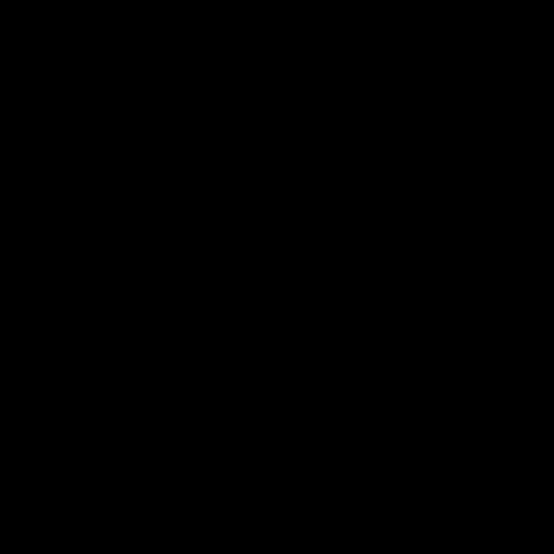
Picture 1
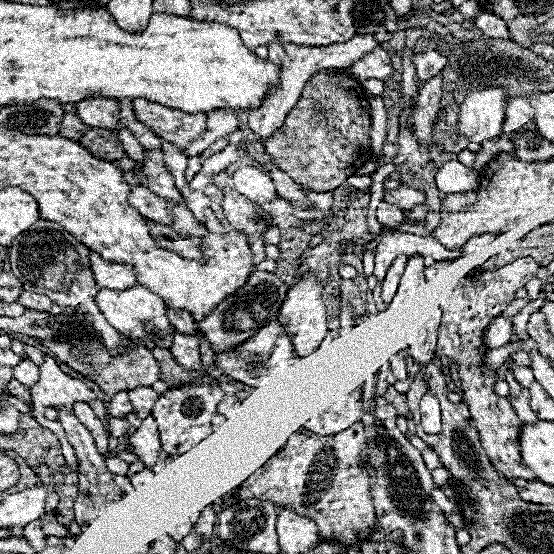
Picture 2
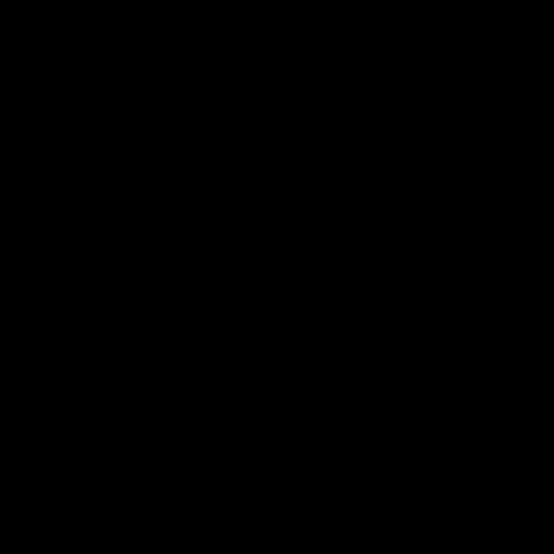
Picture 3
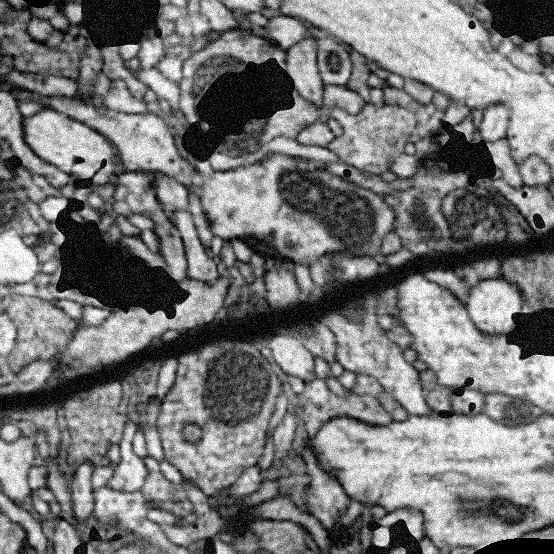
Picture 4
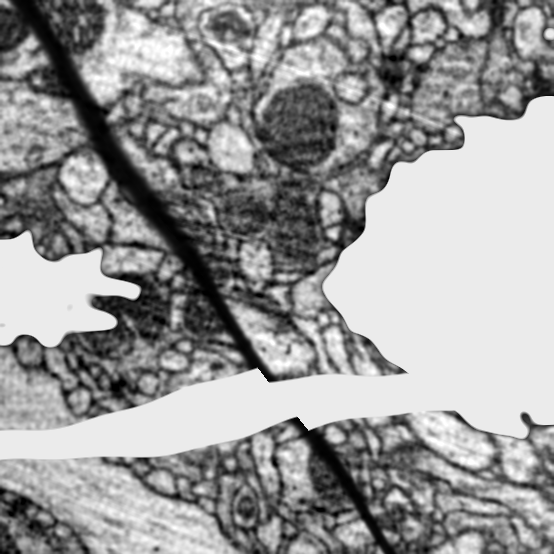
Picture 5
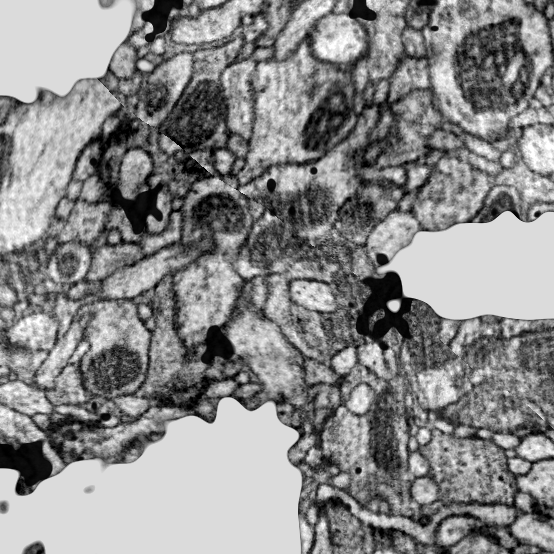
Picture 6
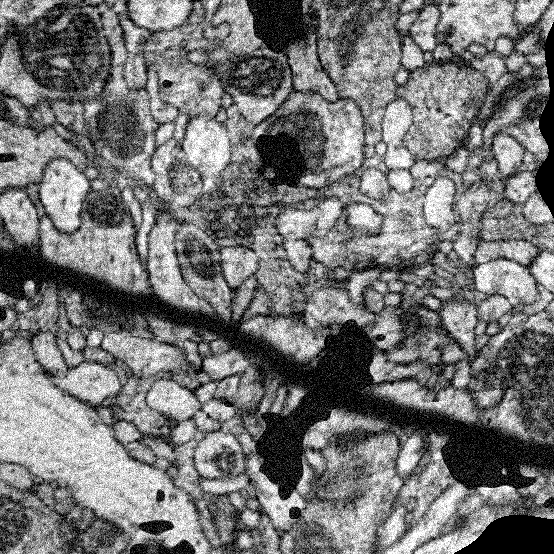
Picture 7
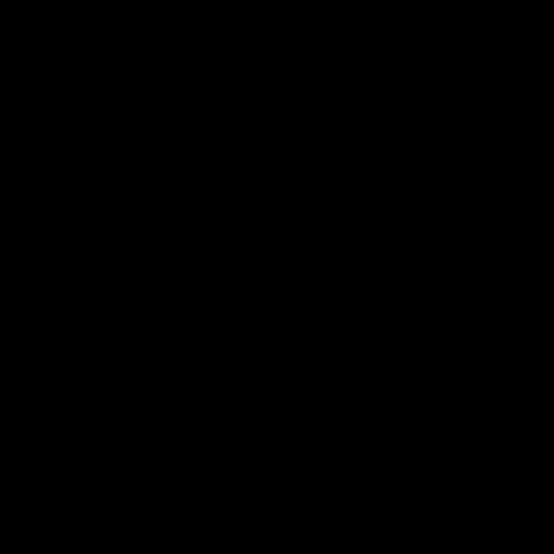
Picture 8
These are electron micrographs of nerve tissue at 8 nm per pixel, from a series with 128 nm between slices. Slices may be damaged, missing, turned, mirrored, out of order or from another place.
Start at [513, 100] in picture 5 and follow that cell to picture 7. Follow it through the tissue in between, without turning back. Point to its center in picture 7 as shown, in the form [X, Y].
[509, 154]

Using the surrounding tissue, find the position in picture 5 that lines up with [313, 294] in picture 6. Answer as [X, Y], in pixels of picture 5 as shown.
[251, 248]

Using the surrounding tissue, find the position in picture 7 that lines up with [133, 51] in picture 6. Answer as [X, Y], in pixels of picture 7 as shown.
[78, 385]

